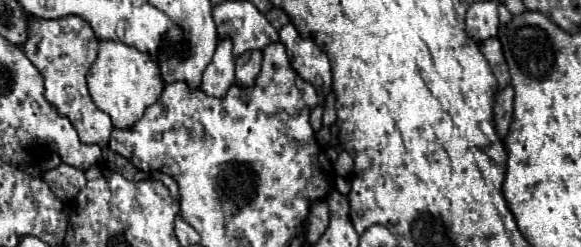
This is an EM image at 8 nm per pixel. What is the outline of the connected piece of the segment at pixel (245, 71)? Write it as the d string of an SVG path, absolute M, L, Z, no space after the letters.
M251 50L241 54L235 60L235 84L237 86L253 86L255 78L259 76L261 70L261 52L259 50Z

